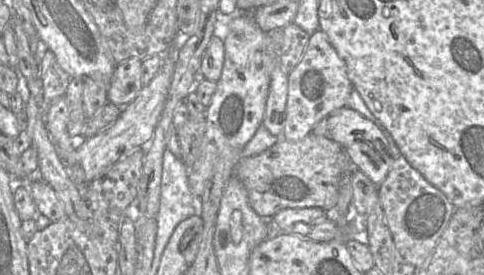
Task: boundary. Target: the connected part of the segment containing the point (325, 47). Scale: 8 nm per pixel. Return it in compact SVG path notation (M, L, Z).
M317 30L307 44L300 63L288 75L288 97L283 140L296 142L312 133L313 128L334 111L347 107L353 85L345 62L330 43L327 35Z

